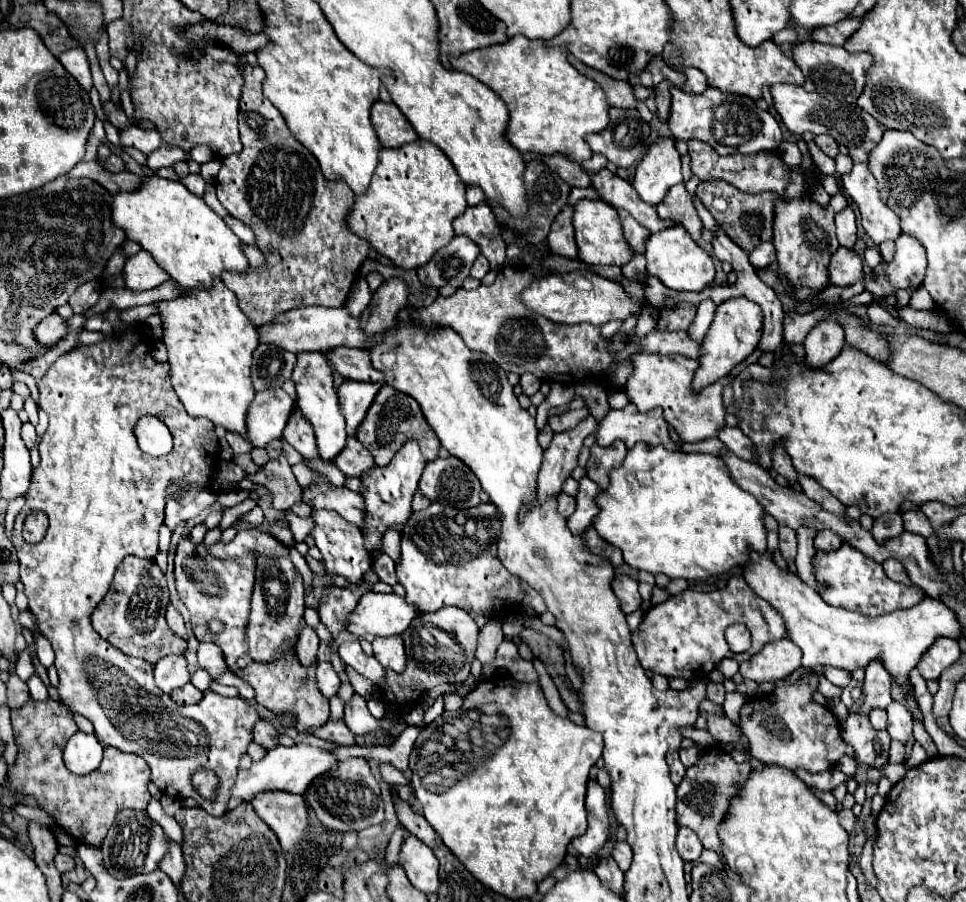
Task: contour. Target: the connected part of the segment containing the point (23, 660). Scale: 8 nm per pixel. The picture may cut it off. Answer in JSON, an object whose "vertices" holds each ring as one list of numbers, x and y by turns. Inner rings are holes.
{"vertices":[[25,648,25,652,19,656,19,660,16,662,15,672,21,680,29,680,33,674,35,674,35,668,33,668,33,662,31,662,31,652,35,648]]}

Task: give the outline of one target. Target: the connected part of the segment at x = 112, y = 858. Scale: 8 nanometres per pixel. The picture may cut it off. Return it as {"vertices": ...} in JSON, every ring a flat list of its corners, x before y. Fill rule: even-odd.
{"vertices":[[121,810,117,814,115,824,109,828,107,838,101,844,103,864,107,872,115,878,127,878,127,876,157,870,159,860,167,850,169,850,169,838,165,836,163,828,157,822,153,822,145,812,137,812,137,810]]}

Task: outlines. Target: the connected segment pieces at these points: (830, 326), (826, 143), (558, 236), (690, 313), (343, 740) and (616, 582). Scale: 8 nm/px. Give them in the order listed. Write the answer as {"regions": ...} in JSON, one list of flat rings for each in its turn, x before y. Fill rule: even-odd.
{"regions":[[[831,318,821,320,811,328,811,332,805,338,807,364,813,368,821,368,827,362,831,362,841,352,843,346,845,346,843,328]],[[817,136,815,138,815,142,817,142,817,146,829,156,829,158,837,158,837,154,839,154,839,144,831,138,831,136]],[[565,206,561,214,557,214,551,232,547,236,547,244,551,254,577,260,577,244,573,236,573,226,571,226,571,216,573,216,573,206]],[[681,302,681,306,677,310,663,310,661,312,655,328,657,330,669,330,669,332,687,330,689,324,693,322,693,318,695,318,695,306,689,302]],[[329,718,323,726,309,730,309,734,317,736,321,740,333,742,337,746,353,746,355,744,355,734,345,726,343,720,331,720]],[[615,576,613,578,613,592,617,594,617,598,621,602,621,612,629,614,639,608,641,596,637,592,637,580,633,580,629,576]]]}

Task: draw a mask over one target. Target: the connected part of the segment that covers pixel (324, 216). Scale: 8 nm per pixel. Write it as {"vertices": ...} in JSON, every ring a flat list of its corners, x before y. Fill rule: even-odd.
{"vertices":[[249,64,239,66,245,80,239,102,239,134,243,150,223,160,215,188,217,198,225,210,253,230,257,248,265,256,265,266,249,268,245,274,225,272,221,274,221,280,231,292,235,292,243,314,255,326,263,326,275,320,277,314,301,306,345,306,345,298,351,290,351,282,355,280,355,272,363,260,367,260,369,250,369,242,351,234,343,222,355,194,349,190,349,186,345,186,345,182,325,180,315,156,293,138,281,112,261,92,261,84,265,80,263,68]]}

